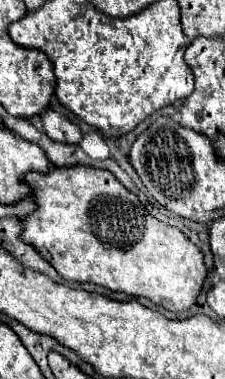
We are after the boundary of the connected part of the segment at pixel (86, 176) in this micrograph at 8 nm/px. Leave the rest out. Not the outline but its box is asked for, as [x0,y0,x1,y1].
[21,166,207,312]

